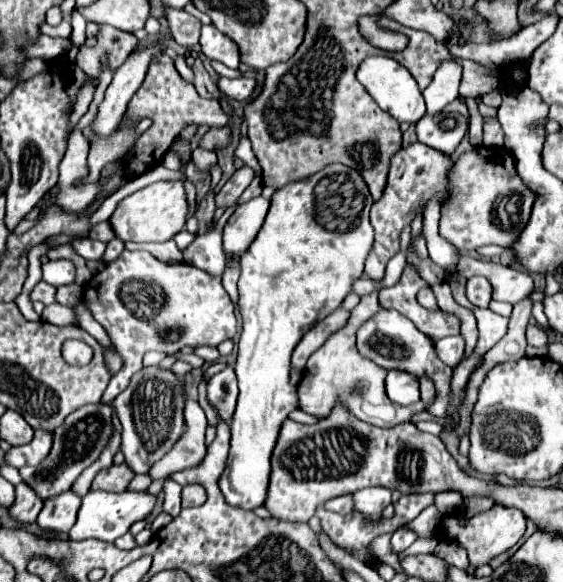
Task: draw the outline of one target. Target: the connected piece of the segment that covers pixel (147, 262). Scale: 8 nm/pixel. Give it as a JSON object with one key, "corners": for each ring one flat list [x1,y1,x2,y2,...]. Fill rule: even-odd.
{"corners":[[125,250,115,262,107,264,101,272,97,272,83,288,83,302,91,316,107,330,113,346,123,356,123,368,119,374,113,376,109,382,105,396,101,398,103,404,111,404,131,382,133,374,137,374,143,364,143,354,149,350,159,350,167,354,179,352,183,346,217,346,223,340,235,336,235,316,233,304,229,294,221,284,221,276,211,276,209,272,193,266,193,264,165,264,157,260,149,252,129,252]]}

